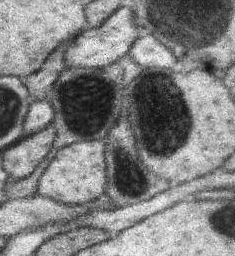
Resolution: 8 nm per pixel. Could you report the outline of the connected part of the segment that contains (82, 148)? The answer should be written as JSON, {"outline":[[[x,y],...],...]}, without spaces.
{"outline":[[[104,141],[79,142],[61,148],[41,174],[37,194],[65,205],[88,205],[105,194],[107,187]]]}

